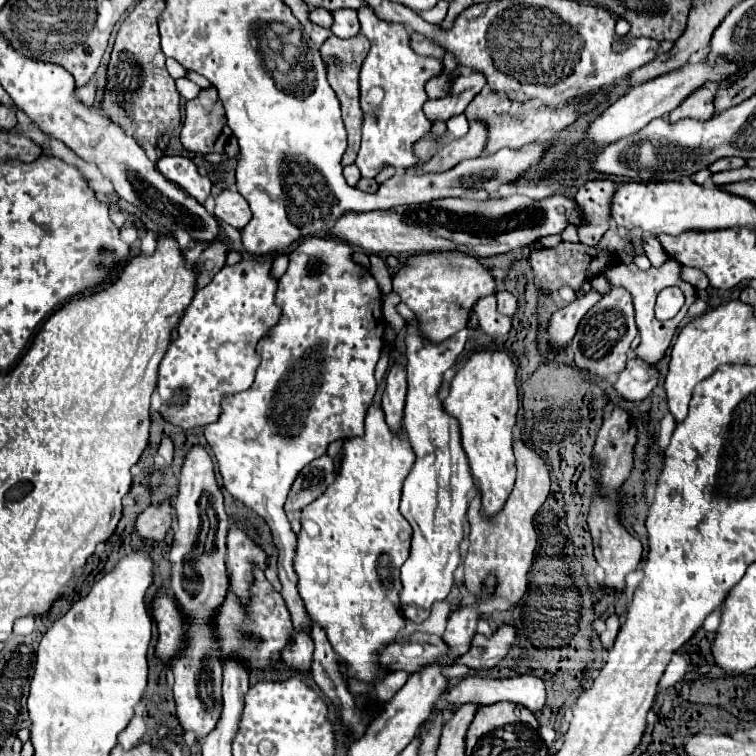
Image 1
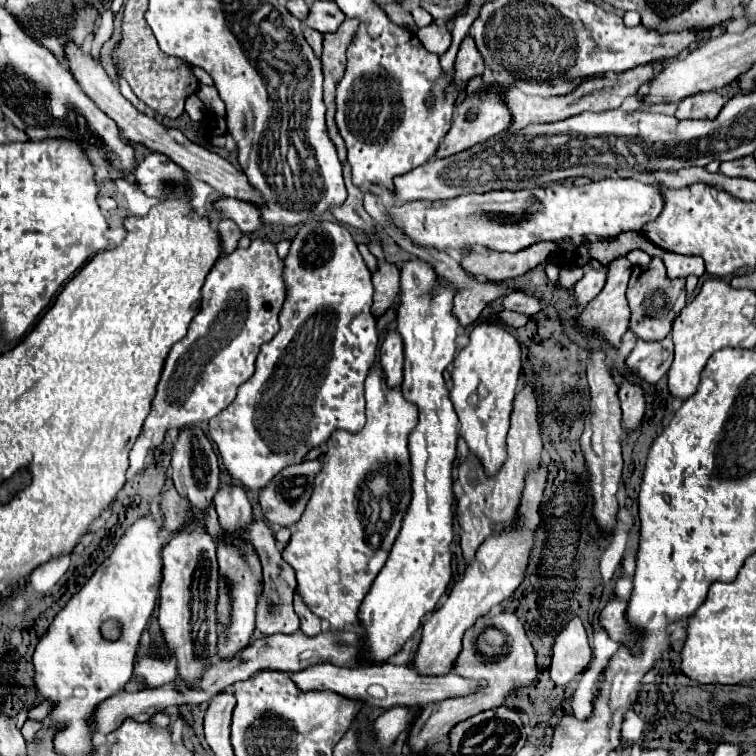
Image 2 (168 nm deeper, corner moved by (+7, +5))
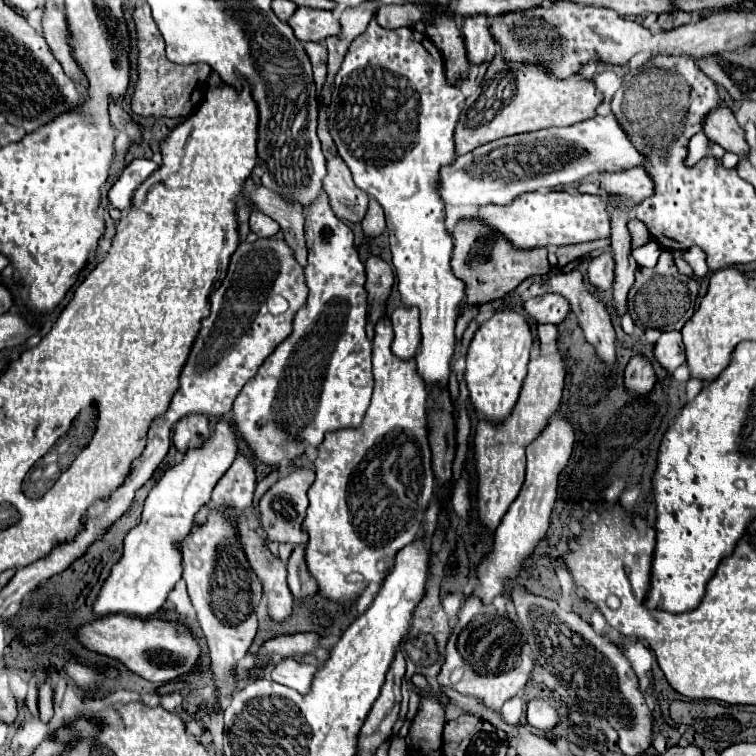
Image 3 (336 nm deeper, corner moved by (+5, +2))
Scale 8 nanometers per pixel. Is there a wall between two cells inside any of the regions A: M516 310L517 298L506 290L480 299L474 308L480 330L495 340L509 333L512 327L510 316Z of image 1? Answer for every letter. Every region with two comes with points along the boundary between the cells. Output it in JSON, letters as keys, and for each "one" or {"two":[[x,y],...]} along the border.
{"A":{"two":[[495,294],[495,307],[502,314],[509,316]]}}

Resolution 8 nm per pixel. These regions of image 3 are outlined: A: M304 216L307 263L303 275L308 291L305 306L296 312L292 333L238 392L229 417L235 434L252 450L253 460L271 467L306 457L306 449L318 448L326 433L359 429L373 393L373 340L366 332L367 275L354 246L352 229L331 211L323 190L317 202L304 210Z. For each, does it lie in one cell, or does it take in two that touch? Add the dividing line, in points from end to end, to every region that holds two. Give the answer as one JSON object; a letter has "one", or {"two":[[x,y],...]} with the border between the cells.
{"A":"one"}

